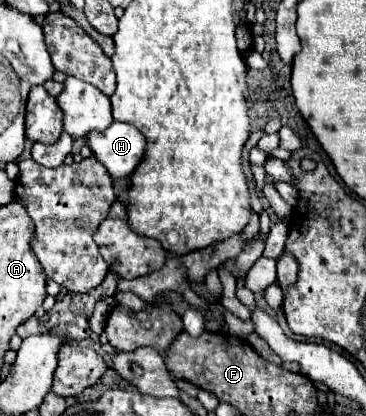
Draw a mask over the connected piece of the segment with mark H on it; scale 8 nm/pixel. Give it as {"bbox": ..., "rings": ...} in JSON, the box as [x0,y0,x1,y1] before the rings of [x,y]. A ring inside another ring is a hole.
{"bbox":[86,122,146,178],"rings":[[[112,122],[104,132],[90,132],[86,140],[112,178],[130,176],[146,152],[146,138],[136,126],[126,122]]]}

